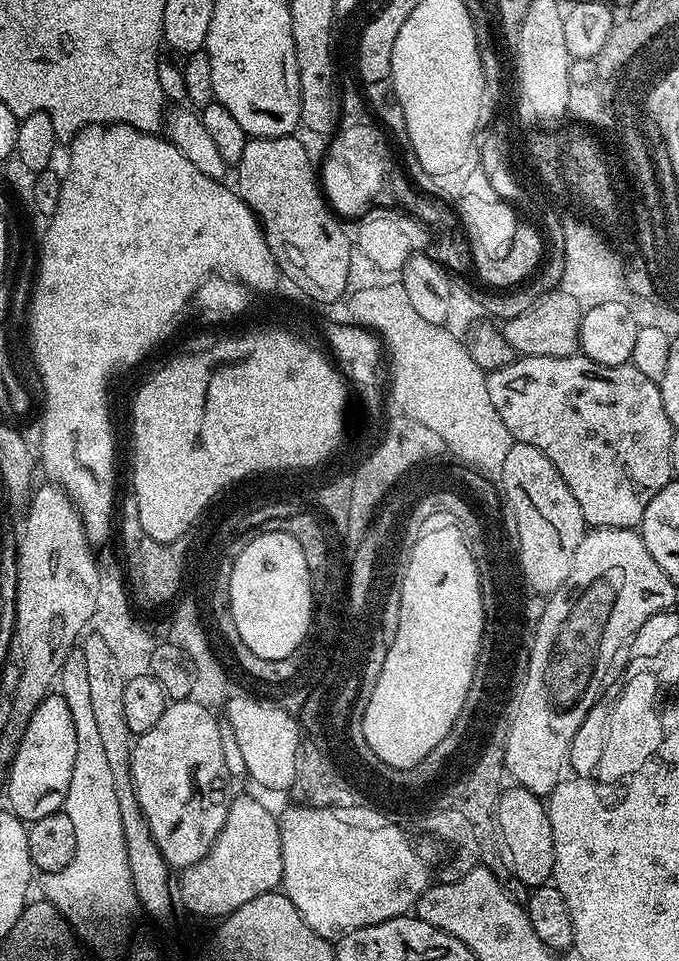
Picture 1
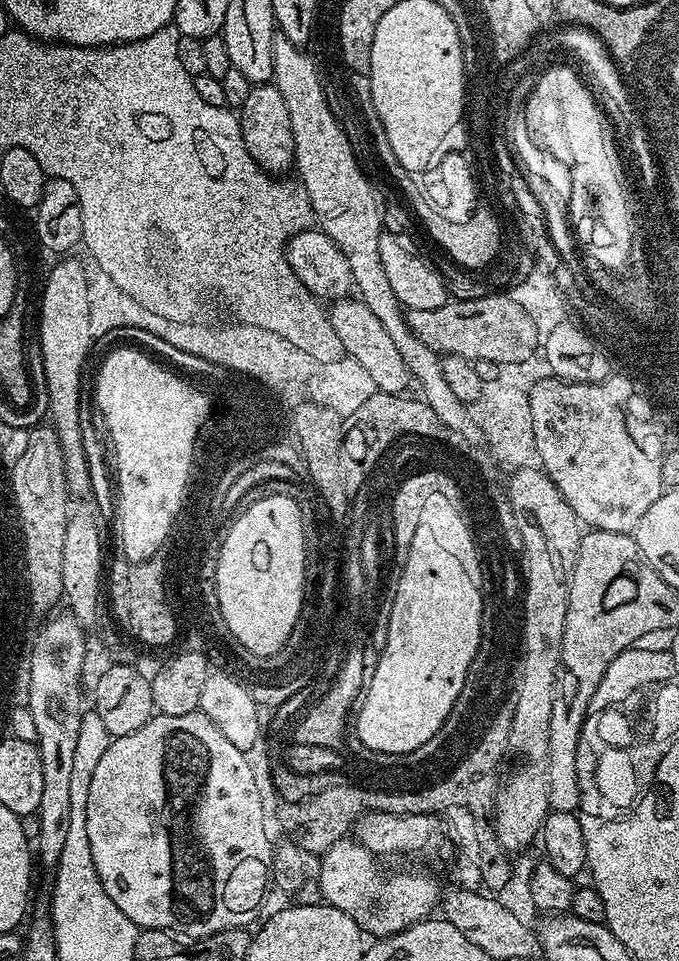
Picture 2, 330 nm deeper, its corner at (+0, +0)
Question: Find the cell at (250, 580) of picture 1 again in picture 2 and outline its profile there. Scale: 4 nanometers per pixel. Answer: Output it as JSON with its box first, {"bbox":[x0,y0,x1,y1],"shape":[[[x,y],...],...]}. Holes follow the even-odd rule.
{"bbox":[218,496,304,658],"shape":[[[264,496],[254,501],[227,525],[218,554],[218,602],[226,614],[226,626],[231,639],[236,639],[257,658],[275,656],[279,652],[292,632],[296,608],[300,608],[300,586],[304,583],[303,511],[301,501],[292,496]]]}

